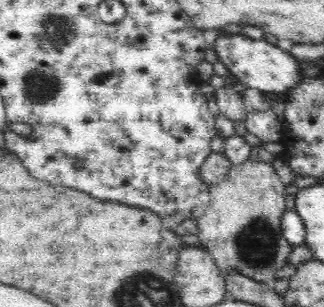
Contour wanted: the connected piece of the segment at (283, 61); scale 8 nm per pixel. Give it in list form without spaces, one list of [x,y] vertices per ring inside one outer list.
[[[221,33],[217,36],[214,44],[217,60],[220,60],[228,69],[229,73],[238,79],[239,88],[256,88],[265,93],[277,95],[285,93],[282,102],[286,102],[288,92],[302,82],[305,74],[300,69],[300,60],[294,58],[289,52],[285,52],[276,45],[268,43],[266,39],[254,40],[240,34]]]

